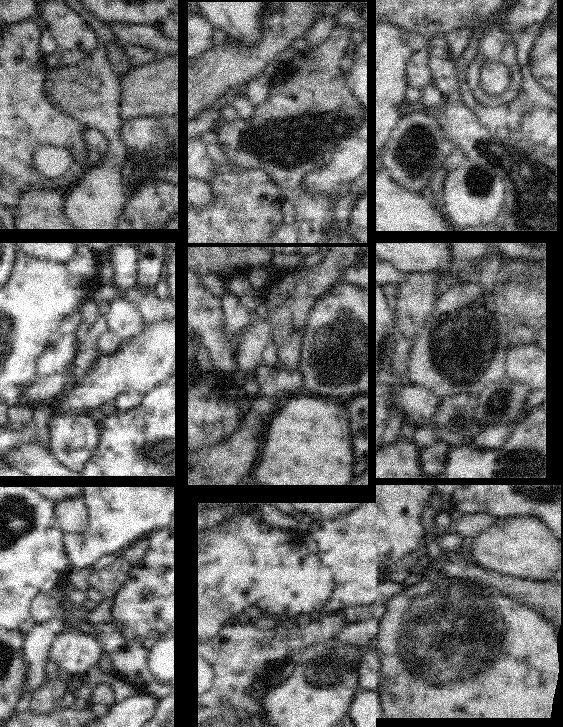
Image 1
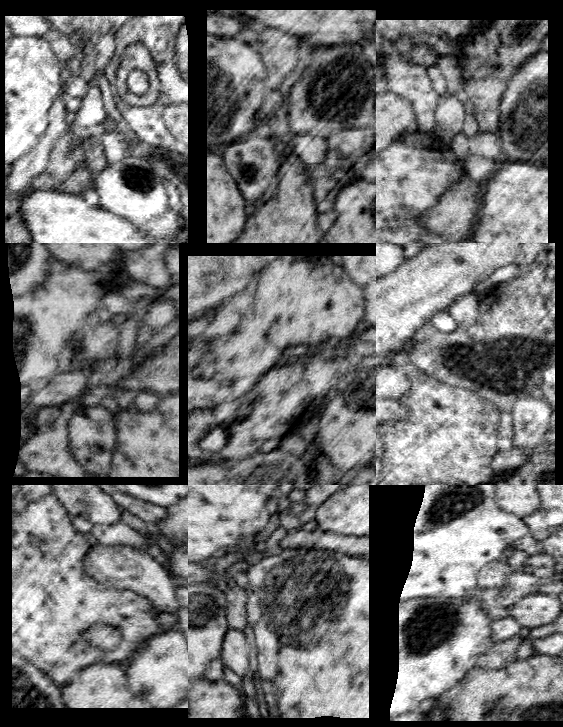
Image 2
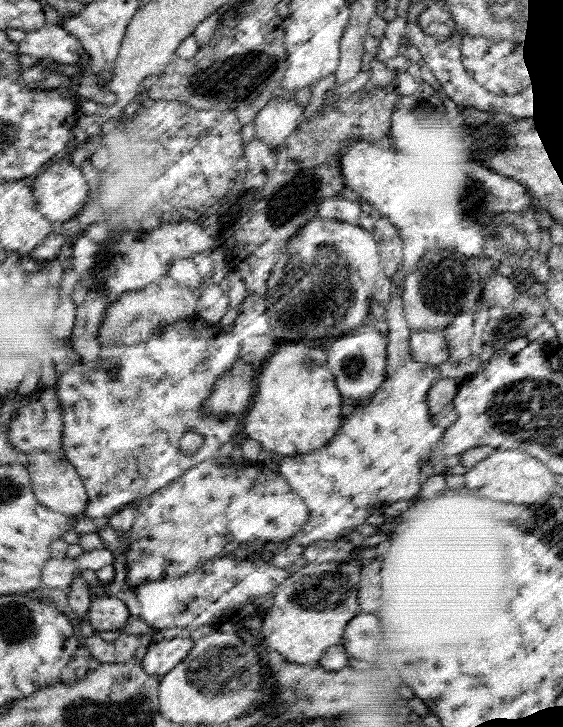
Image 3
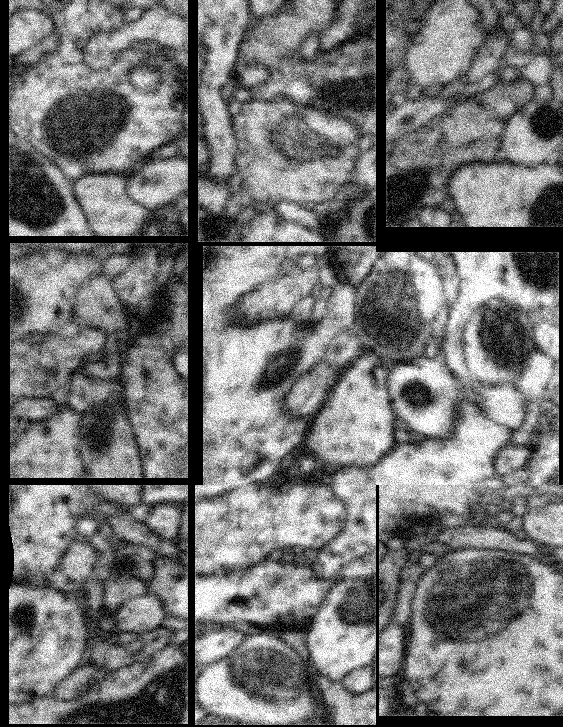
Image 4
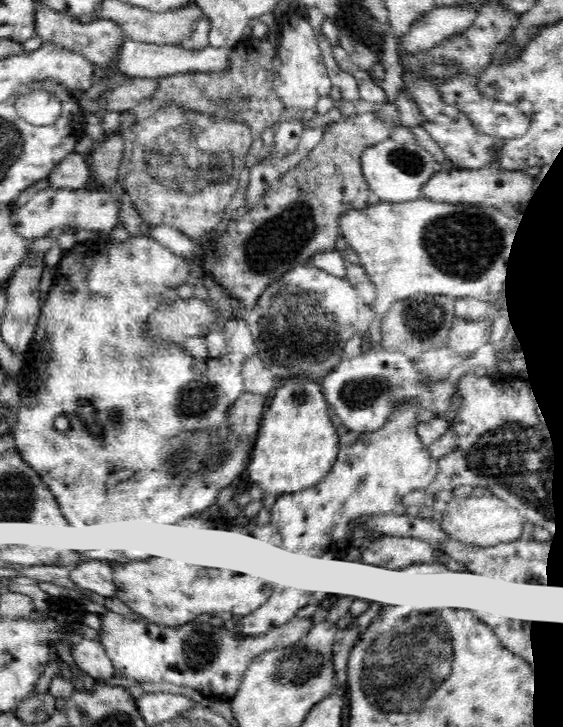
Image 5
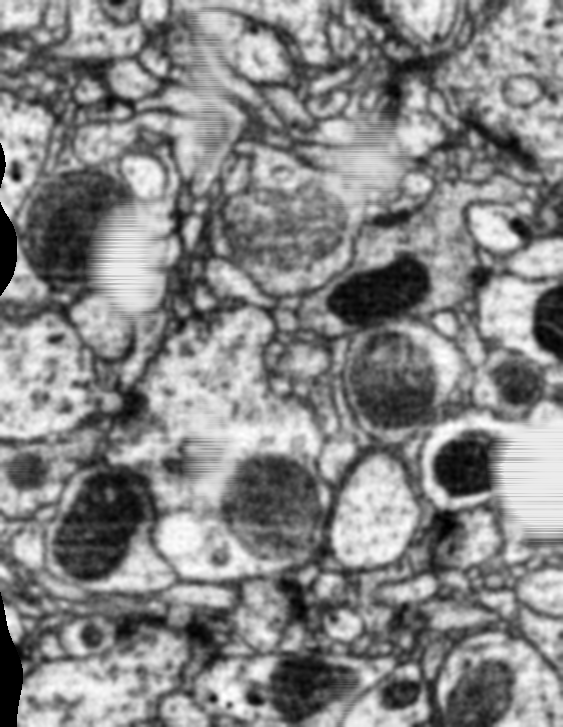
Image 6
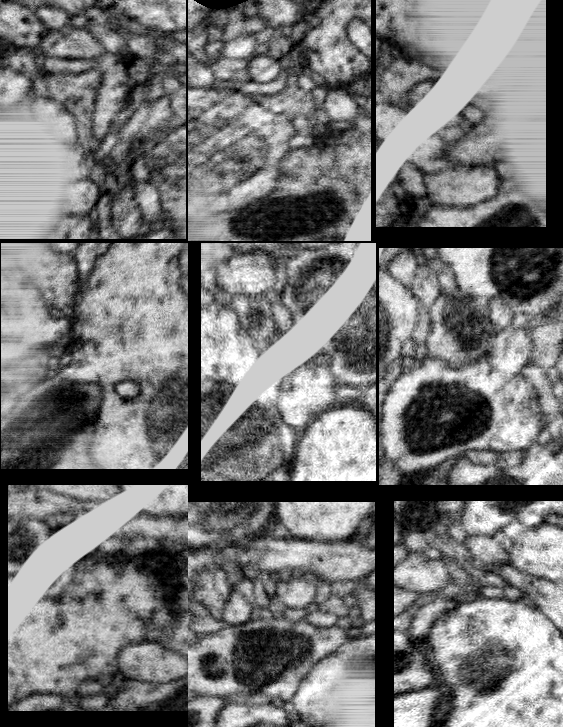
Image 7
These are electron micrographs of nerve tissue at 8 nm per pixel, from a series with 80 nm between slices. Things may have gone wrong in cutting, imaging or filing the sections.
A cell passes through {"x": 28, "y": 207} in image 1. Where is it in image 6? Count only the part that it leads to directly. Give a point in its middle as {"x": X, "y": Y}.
{"x": 107, "y": 329}

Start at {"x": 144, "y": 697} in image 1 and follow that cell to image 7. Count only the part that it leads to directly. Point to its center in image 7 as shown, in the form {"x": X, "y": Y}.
{"x": 235, "y": 717}

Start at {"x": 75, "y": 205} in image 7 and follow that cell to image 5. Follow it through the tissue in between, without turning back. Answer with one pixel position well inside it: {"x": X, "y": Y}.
{"x": 71, "y": 174}

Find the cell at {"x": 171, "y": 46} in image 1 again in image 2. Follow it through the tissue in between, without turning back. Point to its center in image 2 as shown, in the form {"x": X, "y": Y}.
{"x": 148, "y": 512}

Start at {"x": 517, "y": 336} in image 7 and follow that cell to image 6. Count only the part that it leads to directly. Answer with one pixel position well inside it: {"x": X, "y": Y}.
{"x": 548, "y": 416}

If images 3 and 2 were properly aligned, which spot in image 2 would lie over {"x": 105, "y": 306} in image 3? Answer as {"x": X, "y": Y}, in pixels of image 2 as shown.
{"x": 172, "y": 339}

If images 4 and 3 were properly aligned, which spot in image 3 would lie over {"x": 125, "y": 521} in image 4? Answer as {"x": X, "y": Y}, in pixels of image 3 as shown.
{"x": 84, "y": 533}

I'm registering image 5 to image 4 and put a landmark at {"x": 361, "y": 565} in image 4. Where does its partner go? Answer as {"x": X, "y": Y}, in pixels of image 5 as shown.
{"x": 286, "y": 633}

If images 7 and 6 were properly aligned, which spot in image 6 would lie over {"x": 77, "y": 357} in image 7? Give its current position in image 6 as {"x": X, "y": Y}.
{"x": 133, "y": 432}

